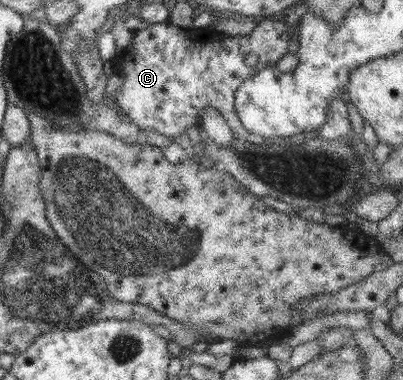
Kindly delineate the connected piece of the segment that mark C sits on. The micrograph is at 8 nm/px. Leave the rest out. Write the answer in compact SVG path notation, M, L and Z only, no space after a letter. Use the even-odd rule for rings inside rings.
M282 17L267 18L256 24L256 27L245 36L230 36L212 28L180 28L170 21L149 24L142 29L132 30L129 46L122 55L116 55L108 69L124 79L120 90L116 92L117 105L133 120L138 128L154 131L164 137L177 137L186 133L186 126L200 126L202 110L212 106L225 117L235 138L252 145L268 141L248 133L239 120L235 110L236 90L240 84L256 71L275 67L276 61L288 53L288 25ZM256 53L258 61L254 66L244 64L244 55Z

